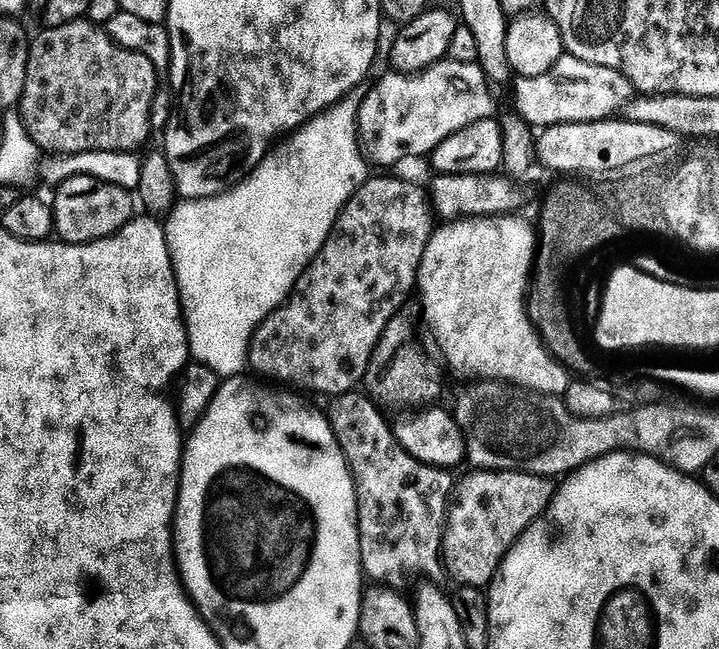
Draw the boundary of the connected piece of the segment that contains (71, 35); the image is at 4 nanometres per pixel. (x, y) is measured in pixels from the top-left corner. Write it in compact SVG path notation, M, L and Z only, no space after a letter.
M87 19L66 26L44 28L28 49L28 73L22 101L26 135L41 153L57 152L62 158L90 151L135 153L152 132L152 103L156 100L158 69L150 58L126 50L108 37L103 27L95 28Z

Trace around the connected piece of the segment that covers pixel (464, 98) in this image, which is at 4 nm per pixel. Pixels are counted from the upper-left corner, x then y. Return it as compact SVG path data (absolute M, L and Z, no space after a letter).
M446 58L414 77L385 74L376 88L369 89L359 110L357 143L361 155L373 167L388 170L404 158L427 157L458 130L495 115L491 83L477 63L458 63Z

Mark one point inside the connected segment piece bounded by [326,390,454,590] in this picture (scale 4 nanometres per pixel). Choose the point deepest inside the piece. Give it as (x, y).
(402, 503)

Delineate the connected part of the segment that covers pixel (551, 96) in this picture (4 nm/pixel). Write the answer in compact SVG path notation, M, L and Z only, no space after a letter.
M567 54L547 74L534 80L519 77L516 83L515 109L534 128L606 120L617 113L618 100L633 101L636 96L635 88L621 72L582 62Z

